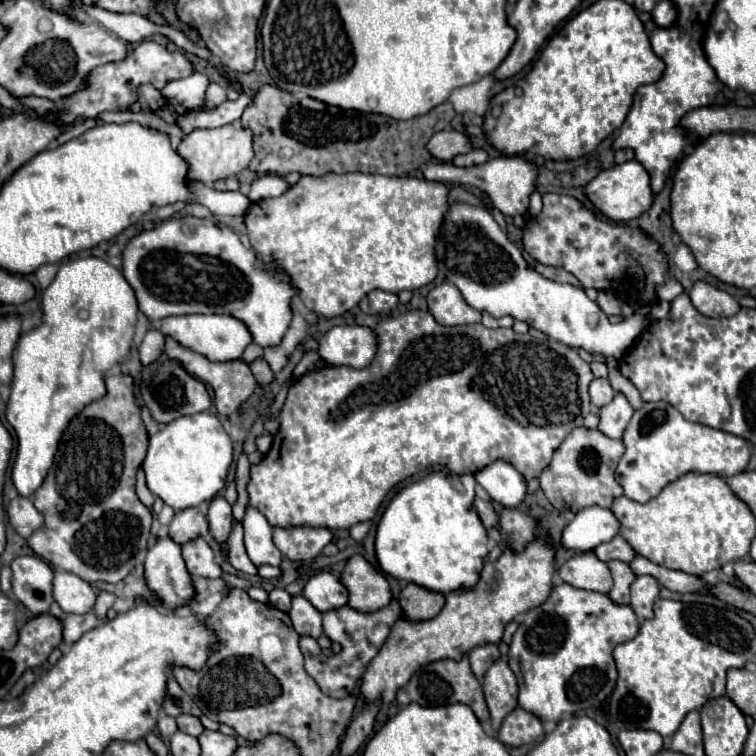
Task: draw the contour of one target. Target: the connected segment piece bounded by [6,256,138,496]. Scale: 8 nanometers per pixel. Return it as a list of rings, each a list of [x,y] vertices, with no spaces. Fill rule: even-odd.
[[[94,256],[62,264],[42,294],[42,308],[42,326],[22,334],[14,350],[12,394],[6,406],[6,420],[18,438],[12,482],[20,496],[32,496],[44,482],[68,420],[84,404],[104,396],[104,372],[128,354],[138,320],[134,288],[118,268]]]

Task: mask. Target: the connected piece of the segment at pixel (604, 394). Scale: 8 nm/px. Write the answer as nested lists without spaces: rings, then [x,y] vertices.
[[[594,378],[590,382],[590,390],[588,392],[590,392],[590,398],[592,398],[594,406],[604,406],[604,404],[612,402],[612,398],[614,398],[614,390],[608,384],[606,378]]]

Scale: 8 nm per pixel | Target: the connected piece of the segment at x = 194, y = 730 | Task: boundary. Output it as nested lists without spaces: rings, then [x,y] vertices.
[[[184,714],[184,716],[178,716],[178,728],[190,736],[200,736],[200,732],[204,730],[204,726],[200,724],[200,720],[192,714]]]

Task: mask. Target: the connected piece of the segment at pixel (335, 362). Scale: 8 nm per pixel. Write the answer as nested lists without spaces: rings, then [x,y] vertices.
[[[334,326],[318,340],[318,354],[332,366],[366,368],[378,350],[378,336],[368,326]]]

